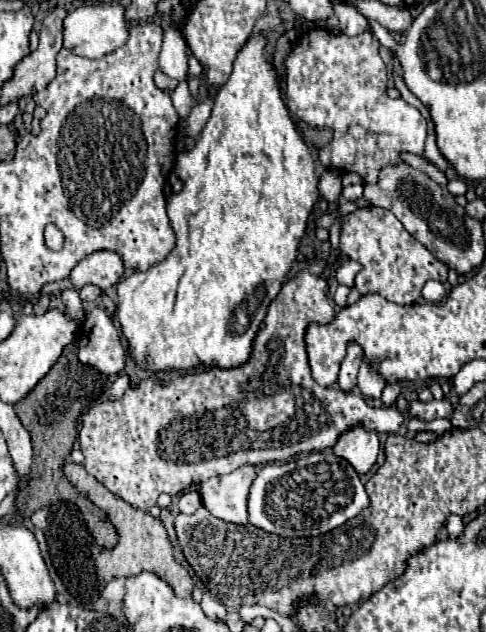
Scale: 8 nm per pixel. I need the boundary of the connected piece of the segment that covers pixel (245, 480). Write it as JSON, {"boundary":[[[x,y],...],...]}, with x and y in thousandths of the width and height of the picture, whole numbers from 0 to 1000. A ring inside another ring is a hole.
{"boundary":[[[494,737],[490,744],[465,753],[440,753],[424,759],[420,766],[412,766],[420,801],[444,820],[481,829],[510,829],[506,788],[523,756],[527,756],[523,737]]]}

